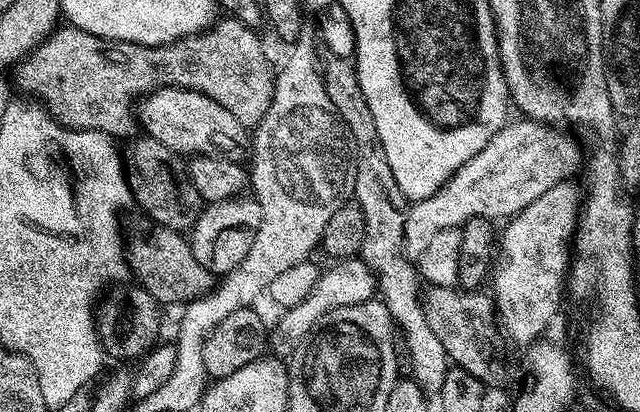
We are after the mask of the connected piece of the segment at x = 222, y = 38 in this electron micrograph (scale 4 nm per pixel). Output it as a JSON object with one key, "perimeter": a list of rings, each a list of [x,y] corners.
{"perimeter":[[[219,18],[213,27],[207,27],[198,35],[189,35],[177,39],[175,43],[165,43],[159,47],[101,39],[78,27],[59,26],[17,64],[17,90],[19,87],[20,90],[27,91],[27,96],[42,104],[64,127],[102,131],[118,141],[126,138],[129,140],[135,134],[136,104],[143,96],[152,94],[159,87],[183,87],[207,94],[217,104],[224,105],[243,127],[253,129],[258,126],[264,113],[268,113],[268,105],[272,105],[276,71],[273,66],[270,68],[270,59],[258,40],[259,32],[246,27],[238,19],[224,18],[226,19]]]}

